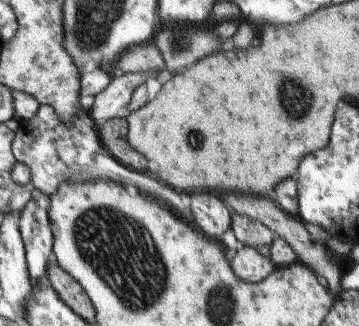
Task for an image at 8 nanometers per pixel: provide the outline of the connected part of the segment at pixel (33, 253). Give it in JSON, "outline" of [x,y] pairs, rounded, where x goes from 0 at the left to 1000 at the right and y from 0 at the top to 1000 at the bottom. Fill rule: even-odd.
{"outline":[[[84,610],[50,660],[84,859],[103,862],[131,834],[134,791],[148,767],[148,712],[134,644]]]}

